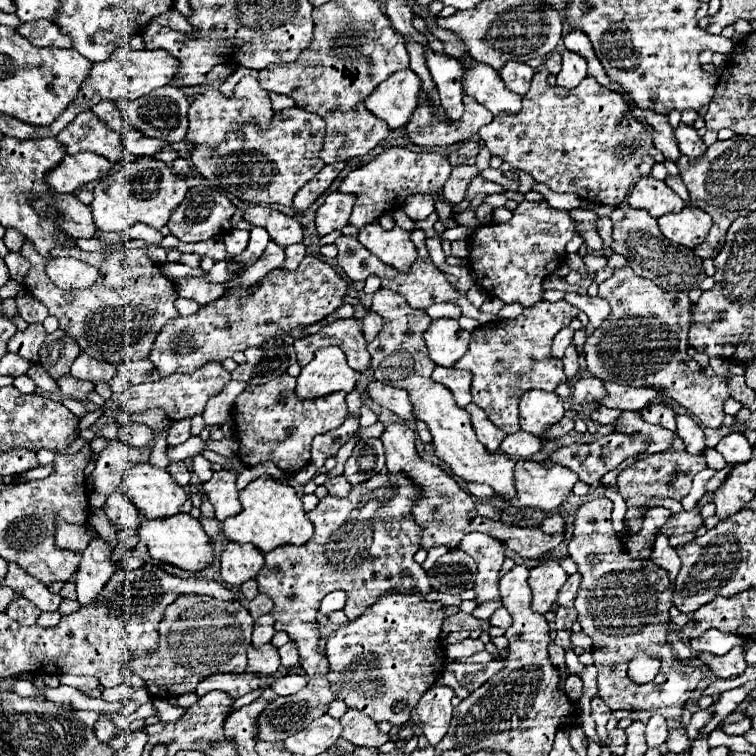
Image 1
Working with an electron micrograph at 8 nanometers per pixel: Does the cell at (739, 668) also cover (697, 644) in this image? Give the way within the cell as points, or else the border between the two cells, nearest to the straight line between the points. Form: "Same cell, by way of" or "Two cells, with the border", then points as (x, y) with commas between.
Two cells, with the border (696, 654), (710, 652), (711, 654), (723, 655), (727, 654), (736, 645), (744, 645)

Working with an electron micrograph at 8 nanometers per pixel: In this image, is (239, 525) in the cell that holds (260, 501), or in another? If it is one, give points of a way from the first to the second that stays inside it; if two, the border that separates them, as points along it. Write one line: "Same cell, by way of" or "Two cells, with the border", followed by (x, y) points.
Same cell, by way of (250, 517)

